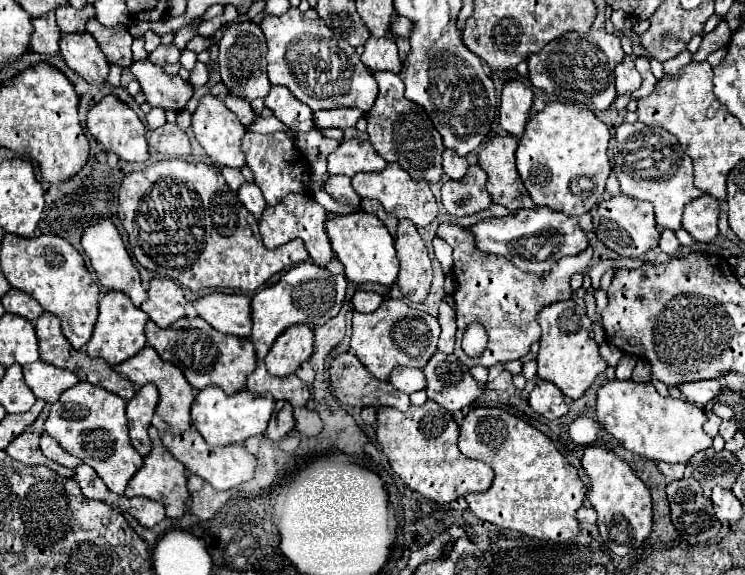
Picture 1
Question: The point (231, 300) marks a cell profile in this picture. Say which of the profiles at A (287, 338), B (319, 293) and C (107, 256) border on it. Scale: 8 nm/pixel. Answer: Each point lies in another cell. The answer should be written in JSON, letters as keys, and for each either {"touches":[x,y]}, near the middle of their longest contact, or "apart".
{"A":"apart","B":{"touches":[251,318]},"C":"apart"}

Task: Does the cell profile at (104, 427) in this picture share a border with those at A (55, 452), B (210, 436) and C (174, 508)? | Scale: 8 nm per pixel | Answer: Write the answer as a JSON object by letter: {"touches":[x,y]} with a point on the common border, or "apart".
{"A":{"touches":[62,446]},"B":"apart","C":{"touches":[133,475]}}

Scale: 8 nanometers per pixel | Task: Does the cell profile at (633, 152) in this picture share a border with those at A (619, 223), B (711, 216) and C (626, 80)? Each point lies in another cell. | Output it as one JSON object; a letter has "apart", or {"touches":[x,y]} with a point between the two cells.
{"A":{"touches":[646,201]},"B":{"touches":[685,205]},"C":"apart"}

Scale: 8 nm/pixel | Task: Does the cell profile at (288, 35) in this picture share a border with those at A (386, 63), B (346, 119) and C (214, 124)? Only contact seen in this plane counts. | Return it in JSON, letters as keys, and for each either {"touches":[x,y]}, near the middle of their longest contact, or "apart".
{"A":{"touches":[362,62]},"B":{"touches":[341,107]},"C":"apart"}

